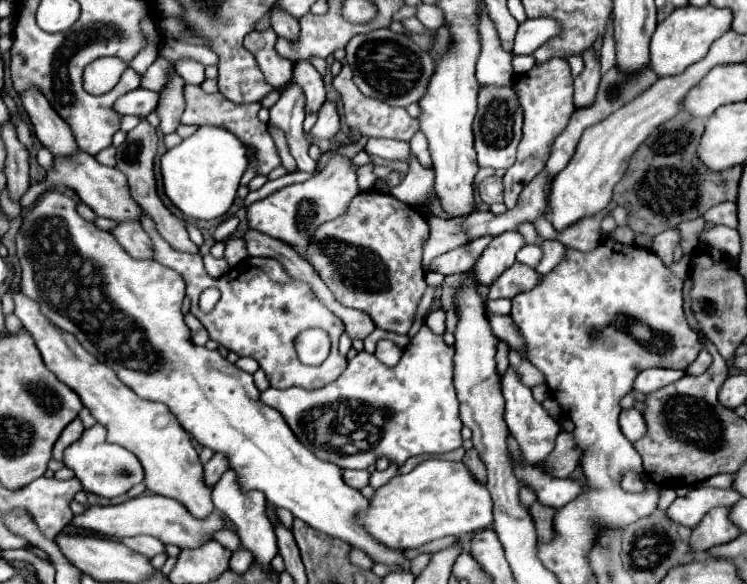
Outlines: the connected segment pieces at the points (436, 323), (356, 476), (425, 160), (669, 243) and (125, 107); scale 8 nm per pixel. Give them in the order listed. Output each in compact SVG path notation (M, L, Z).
M432 310L426 316L426 324L428 324L428 328L434 334L444 334L444 318L446 318L446 312L444 310Z
M344 470L344 482L352 488L362 488L368 484L370 472L368 470Z
M420 130L412 136L410 146L412 146L412 154L416 156L416 160L420 164L424 164L426 168L432 168L432 158L430 158L430 152L428 152L428 140Z
M666 230L660 236L656 236L652 250L664 260L664 264L672 264L672 250L674 250L674 230Z
M136 88L124 96L120 96L112 110L120 116L126 116L126 114L132 114L132 116L148 116L152 110L154 110L154 98L156 94L150 92L150 90L144 90L144 88Z

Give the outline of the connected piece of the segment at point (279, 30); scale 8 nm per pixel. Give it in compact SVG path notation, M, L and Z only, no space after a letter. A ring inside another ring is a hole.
M274 12L272 14L272 30L290 42L296 42L300 24L298 24L298 20L292 20L292 16L284 16L284 12Z

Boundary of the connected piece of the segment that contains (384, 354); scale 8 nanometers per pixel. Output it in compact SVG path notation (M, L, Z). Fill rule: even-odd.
M380 340L378 346L376 346L374 356L376 356L382 364L386 364L386 366L396 366L398 360L402 358L402 352L404 352L404 350L402 350L398 344L394 344L392 340Z

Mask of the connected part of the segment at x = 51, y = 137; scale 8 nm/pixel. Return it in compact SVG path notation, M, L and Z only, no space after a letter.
M32 88L32 90L24 92L20 98L30 116L34 134L40 140L40 144L44 148L48 148L52 152L52 156L56 156L56 158L72 158L78 152L72 130L56 114L56 110L52 110L52 106L44 100L44 96L40 96L40 92L36 92Z

